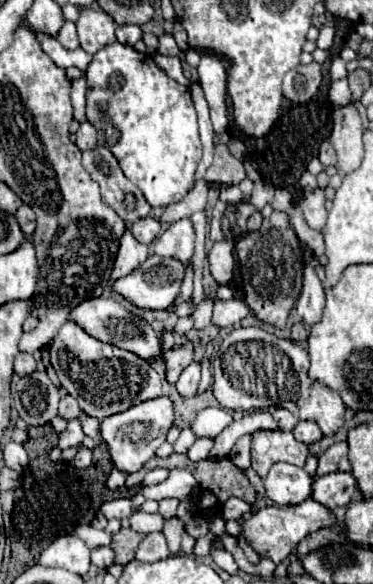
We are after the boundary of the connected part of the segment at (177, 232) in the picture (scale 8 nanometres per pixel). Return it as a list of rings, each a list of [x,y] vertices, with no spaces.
[[[180,219],[176,223],[170,223],[168,229],[154,241],[154,253],[160,257],[176,257],[178,261],[184,261],[184,265],[188,265],[194,253],[192,221]]]

